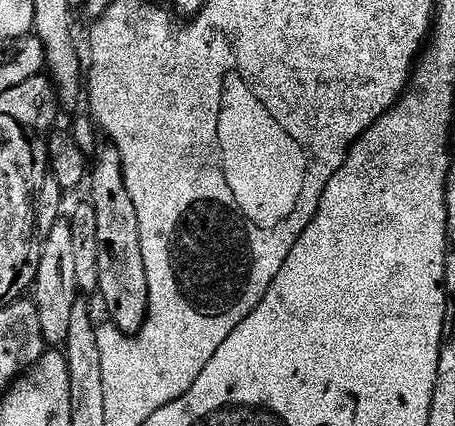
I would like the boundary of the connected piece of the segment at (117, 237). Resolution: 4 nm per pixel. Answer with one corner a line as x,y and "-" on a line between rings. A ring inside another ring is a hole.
108,147
104,154
99,154
100,162
95,162
94,168
90,173
90,185
92,181
92,197
90,197
90,204
94,207
94,215
98,215
98,275
100,276
100,287
98,290
98,297
104,300
104,305
108,308
111,324
115,325
121,333
135,335
140,332
144,325
144,320
148,317
148,284
146,283
146,263
142,259
142,239
138,235
138,213
134,211
134,203
130,199
130,191
126,191
126,183
124,182
124,173
120,169
120,157
117,155
115,148

